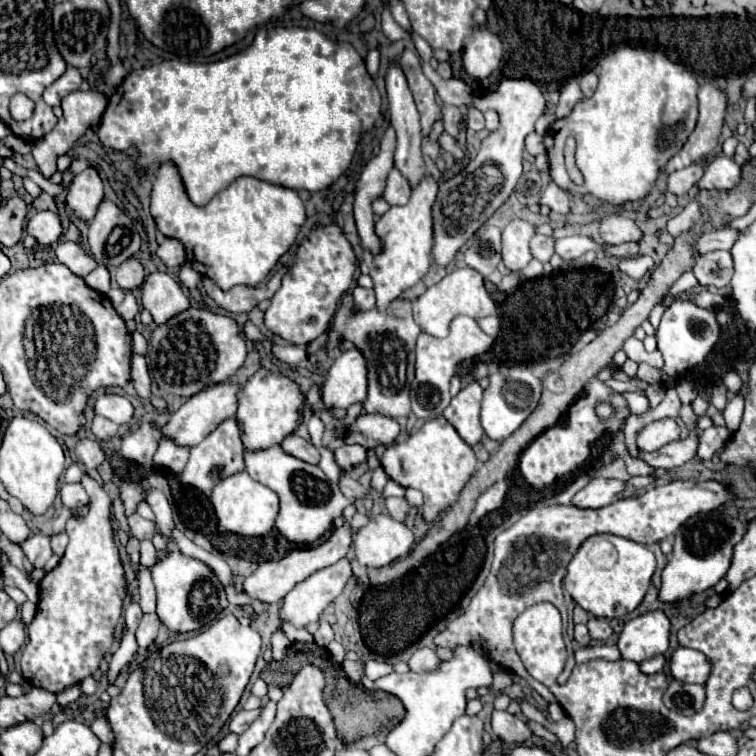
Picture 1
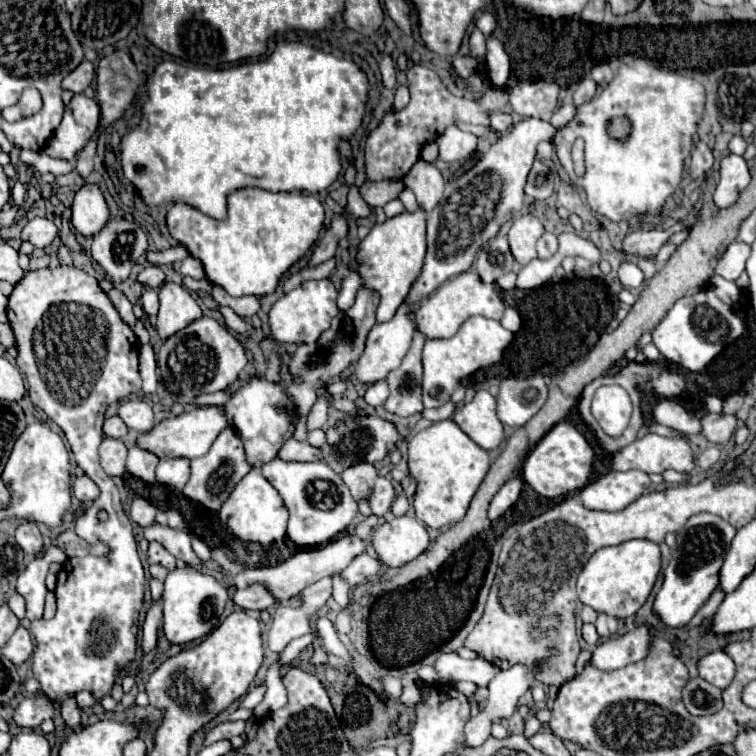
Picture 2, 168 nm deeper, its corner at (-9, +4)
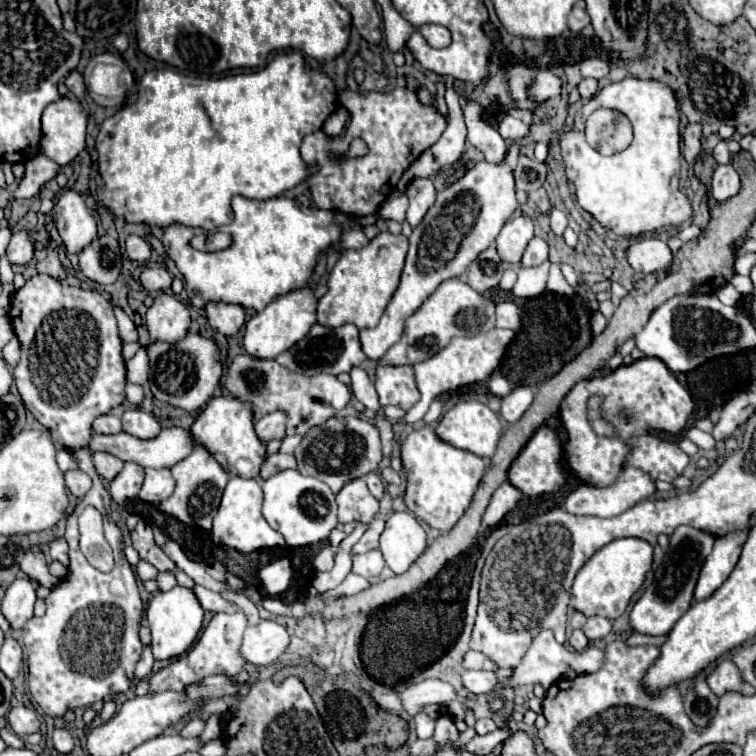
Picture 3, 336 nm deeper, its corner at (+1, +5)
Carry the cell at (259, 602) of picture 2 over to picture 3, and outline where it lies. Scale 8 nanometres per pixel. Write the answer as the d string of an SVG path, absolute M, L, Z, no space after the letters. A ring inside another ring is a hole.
M194 585L194 593L196 593L198 601L202 603L202 607L206 611L214 611L214 613L220 613L220 611L222 613L236 613L236 611L240 611L240 607L232 599L228 599L228 597L220 595L220 593L208 591L208 589L200 587L200 585Z

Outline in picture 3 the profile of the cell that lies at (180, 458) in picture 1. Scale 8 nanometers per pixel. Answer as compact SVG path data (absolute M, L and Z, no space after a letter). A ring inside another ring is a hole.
M146 469L146 479L144 479L144 485L138 497L142 501L158 505L170 497L174 487L176 487L176 481L170 469Z

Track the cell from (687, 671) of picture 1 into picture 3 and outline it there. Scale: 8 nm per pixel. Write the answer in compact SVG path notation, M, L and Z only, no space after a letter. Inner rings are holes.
M722 659L716 665L716 669L708 675L706 683L716 695L722 695L726 691L740 691L740 693L744 693L748 689L748 685L740 679L740 673L738 673L736 665L732 661L728 661L728 659Z

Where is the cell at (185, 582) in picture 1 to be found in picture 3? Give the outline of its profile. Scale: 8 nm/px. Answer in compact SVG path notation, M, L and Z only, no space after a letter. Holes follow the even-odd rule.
M176 585L170 591L158 591L146 609L146 619L152 631L152 651L154 659L170 659L180 653L184 653L194 639L198 637L198 631L202 629L202 619L204 619L204 609L192 589Z

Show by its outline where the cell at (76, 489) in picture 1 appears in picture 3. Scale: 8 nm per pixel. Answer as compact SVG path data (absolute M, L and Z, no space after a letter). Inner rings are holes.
M74 469L74 471L66 471L64 473L64 479L66 479L66 487L68 491L74 495L74 497L84 497L90 487L92 487L92 481L86 473L82 473L80 469Z

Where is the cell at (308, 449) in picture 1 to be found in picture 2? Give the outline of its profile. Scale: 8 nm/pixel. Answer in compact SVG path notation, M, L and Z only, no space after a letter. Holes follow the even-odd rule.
M290 438L280 448L278 458L286 460L286 462L318 462L318 460L322 460L322 452L320 452L320 448L314 448L306 442L298 442L298 440Z

